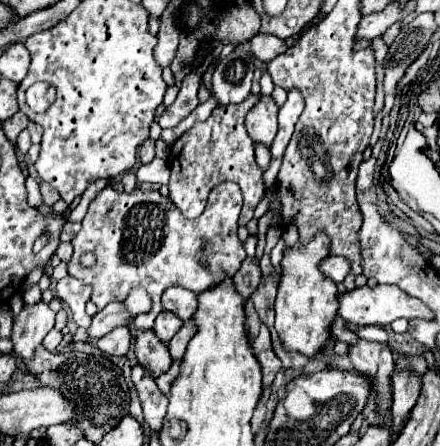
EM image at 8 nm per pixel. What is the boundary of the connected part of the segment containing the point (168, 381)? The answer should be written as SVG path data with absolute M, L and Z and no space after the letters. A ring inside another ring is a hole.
M181 360L174 361L170 369L156 380L156 383L163 394L168 394L170 392L172 382L179 374L180 364Z

